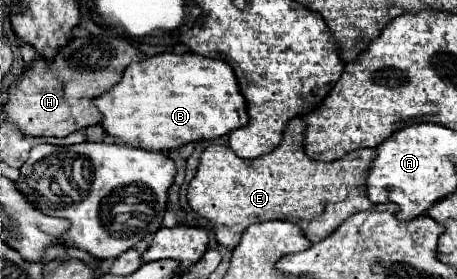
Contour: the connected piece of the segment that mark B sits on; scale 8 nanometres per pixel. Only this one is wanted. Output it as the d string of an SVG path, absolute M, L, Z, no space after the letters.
M160 53L130 63L122 81L94 97L92 103L104 115L100 125L110 137L148 151L170 151L190 141L216 139L244 127L248 121L246 103L232 67L196 53Z

